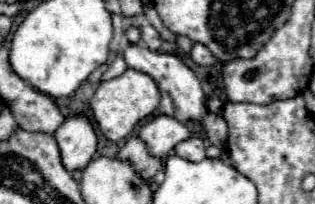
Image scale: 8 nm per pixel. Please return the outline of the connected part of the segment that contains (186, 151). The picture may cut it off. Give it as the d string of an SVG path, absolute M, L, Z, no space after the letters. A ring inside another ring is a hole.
M190 137L182 143L178 143L174 147L174 153L182 159L188 159L188 161L200 161L206 157L206 147L204 147L204 141L200 137Z

